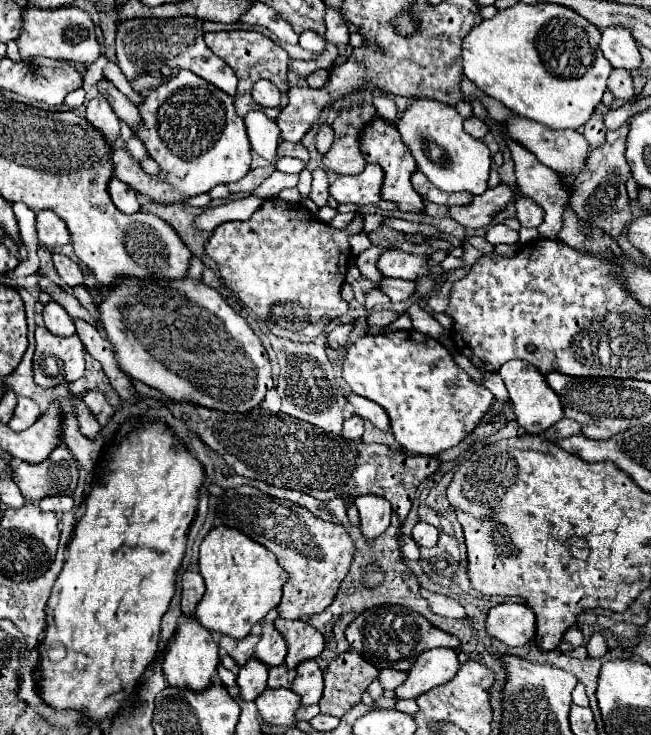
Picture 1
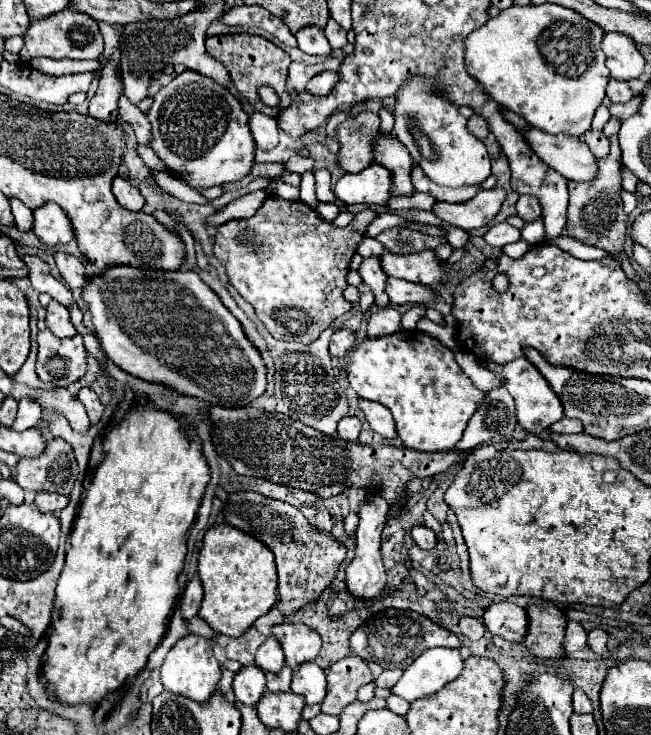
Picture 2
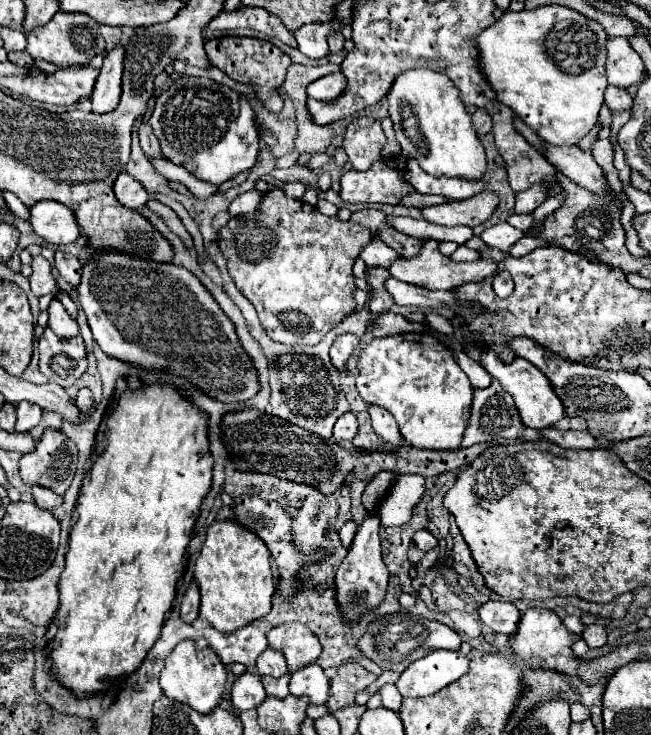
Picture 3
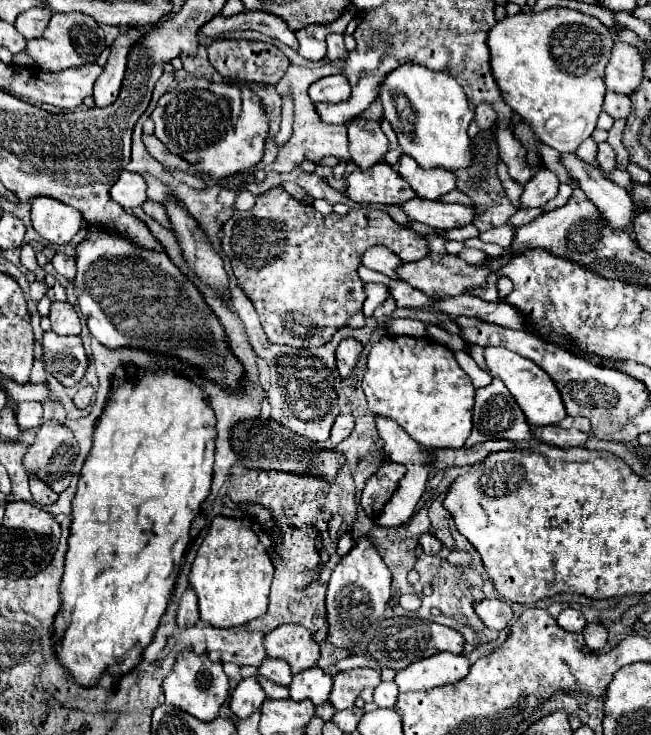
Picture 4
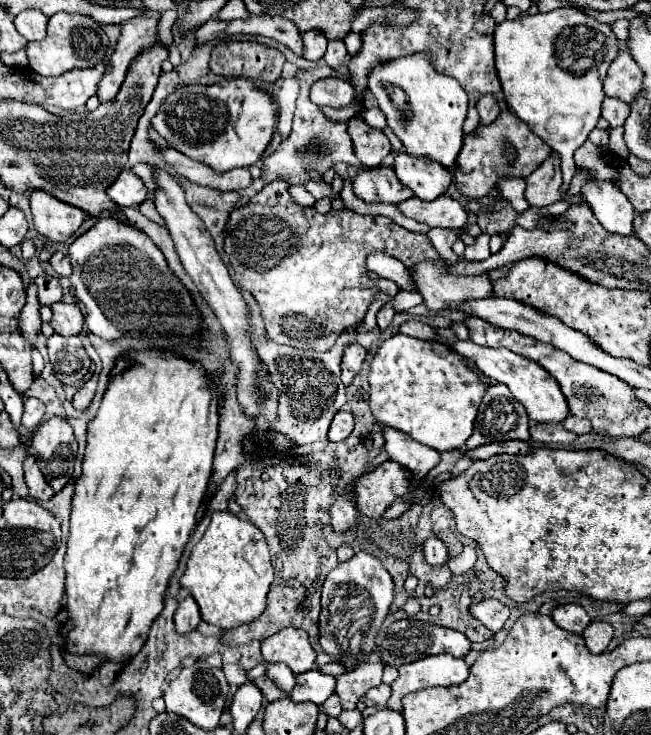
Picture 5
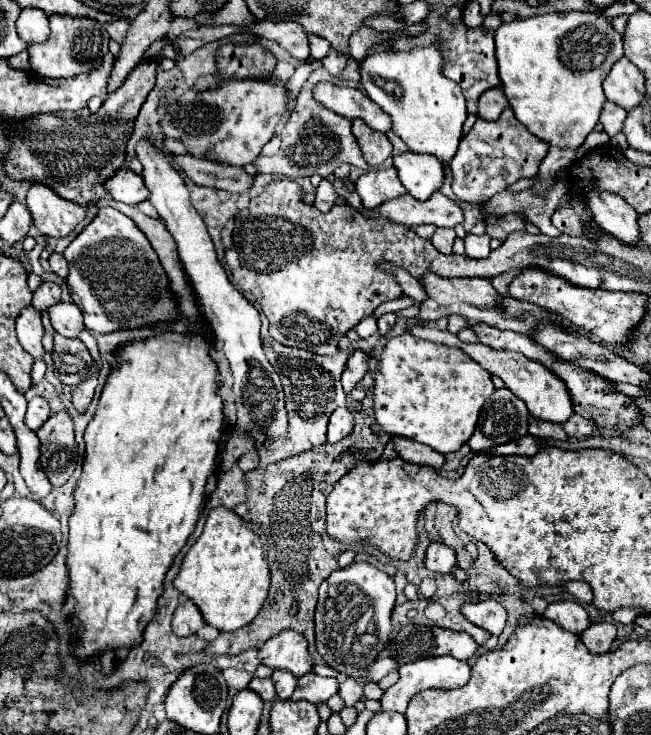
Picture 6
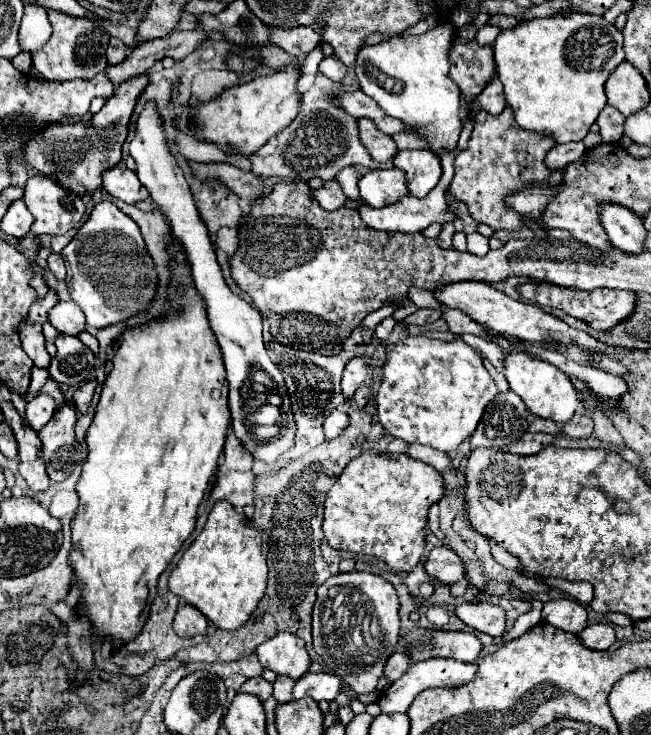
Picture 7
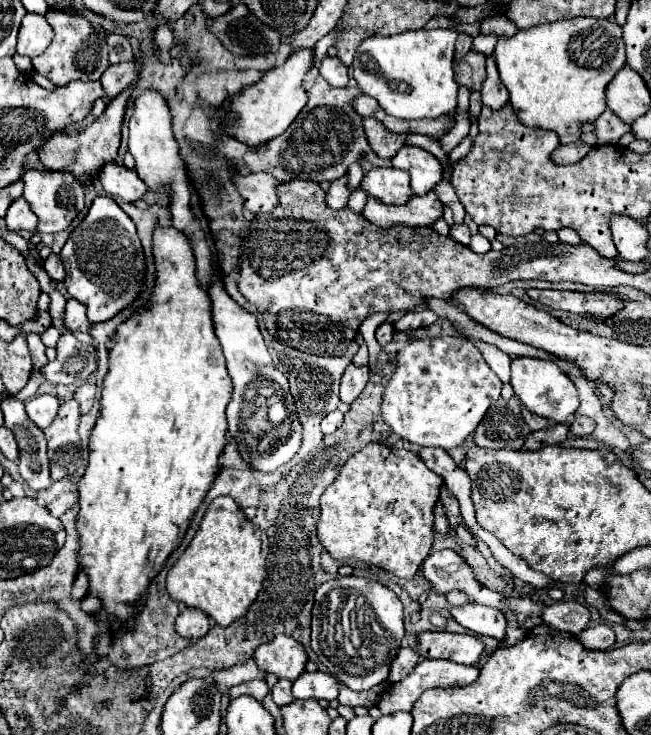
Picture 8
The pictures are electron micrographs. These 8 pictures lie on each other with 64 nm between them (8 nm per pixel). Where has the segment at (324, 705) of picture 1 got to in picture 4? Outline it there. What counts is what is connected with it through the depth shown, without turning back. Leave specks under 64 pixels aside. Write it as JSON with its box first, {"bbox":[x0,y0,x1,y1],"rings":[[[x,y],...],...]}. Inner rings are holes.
{"bbox":[330,668,380,710],"rings":[[[354,668],[350,672],[338,672],[334,676],[334,690],[330,702],[338,710],[354,708],[354,700],[364,688],[376,688],[380,684],[380,672],[374,668]]]}

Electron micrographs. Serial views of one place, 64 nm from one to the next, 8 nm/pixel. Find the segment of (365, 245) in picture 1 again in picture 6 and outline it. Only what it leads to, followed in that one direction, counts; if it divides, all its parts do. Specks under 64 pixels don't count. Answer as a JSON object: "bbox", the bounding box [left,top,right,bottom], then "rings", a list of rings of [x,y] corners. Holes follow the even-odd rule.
{"bbox":[396,270,428,304],"rings":[[[396,270],[396,276],[398,276],[398,282],[404,288],[404,294],[408,298],[412,298],[416,304],[422,304],[424,300],[428,300],[424,286],[416,278],[410,278],[408,274],[404,274],[404,270]]]}

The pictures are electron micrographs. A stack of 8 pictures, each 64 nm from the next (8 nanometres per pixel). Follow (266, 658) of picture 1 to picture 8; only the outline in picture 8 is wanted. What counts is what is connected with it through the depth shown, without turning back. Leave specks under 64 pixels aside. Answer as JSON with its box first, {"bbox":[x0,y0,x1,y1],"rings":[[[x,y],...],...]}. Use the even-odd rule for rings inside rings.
{"bbox":[270,680,294,706],"rings":[[[278,680],[276,686],[270,690],[274,702],[278,706],[286,706],[290,702],[294,702],[294,696],[292,696],[292,682],[290,680]]]}

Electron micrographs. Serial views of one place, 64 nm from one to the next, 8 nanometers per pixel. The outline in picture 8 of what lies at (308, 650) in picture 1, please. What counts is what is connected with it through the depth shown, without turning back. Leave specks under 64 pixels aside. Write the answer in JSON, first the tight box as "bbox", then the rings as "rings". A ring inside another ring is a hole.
{"bbox":[254,636,306,680],"rings":[[[276,636],[270,640],[270,644],[262,644],[254,652],[254,662],[260,670],[266,674],[274,674],[278,680],[296,680],[306,666],[306,652],[304,646],[290,636]]]}

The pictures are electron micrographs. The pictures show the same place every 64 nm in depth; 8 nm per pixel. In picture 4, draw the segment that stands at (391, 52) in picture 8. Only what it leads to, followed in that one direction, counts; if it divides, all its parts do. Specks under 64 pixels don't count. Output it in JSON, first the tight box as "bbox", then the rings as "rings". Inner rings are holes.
{"bbox":[378,62,474,172],"rings":[[[406,62],[384,76],[378,98],[384,106],[384,118],[398,136],[402,152],[412,156],[422,168],[442,166],[452,172],[472,164],[472,138],[466,134],[466,126],[474,118],[474,112],[468,108],[462,86],[452,76],[428,70],[416,62]],[[394,94],[402,94],[408,100],[406,108],[396,108]]]}

